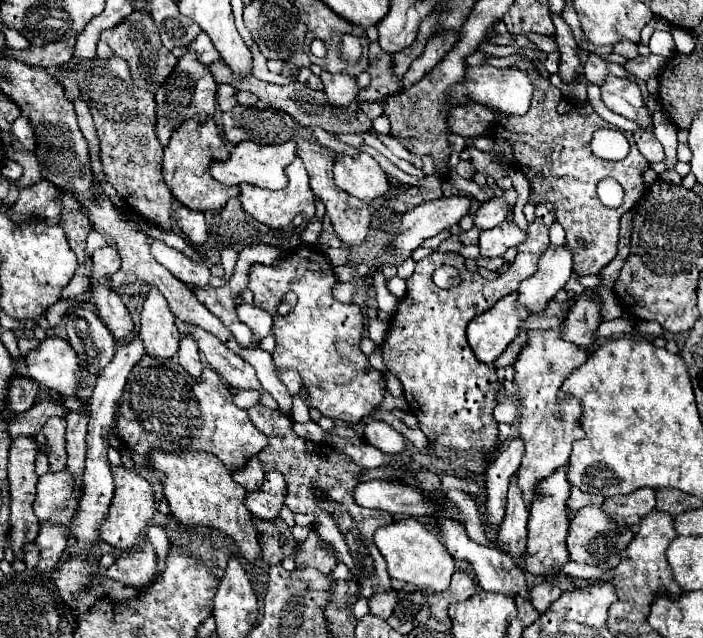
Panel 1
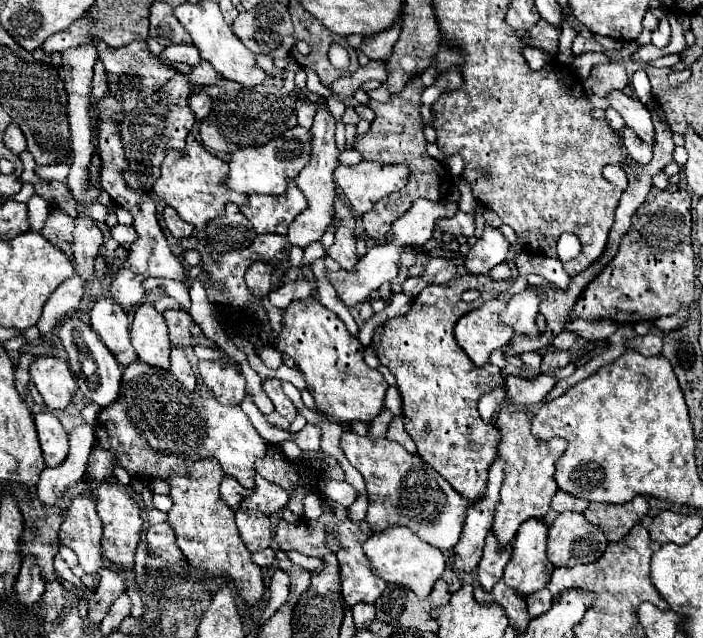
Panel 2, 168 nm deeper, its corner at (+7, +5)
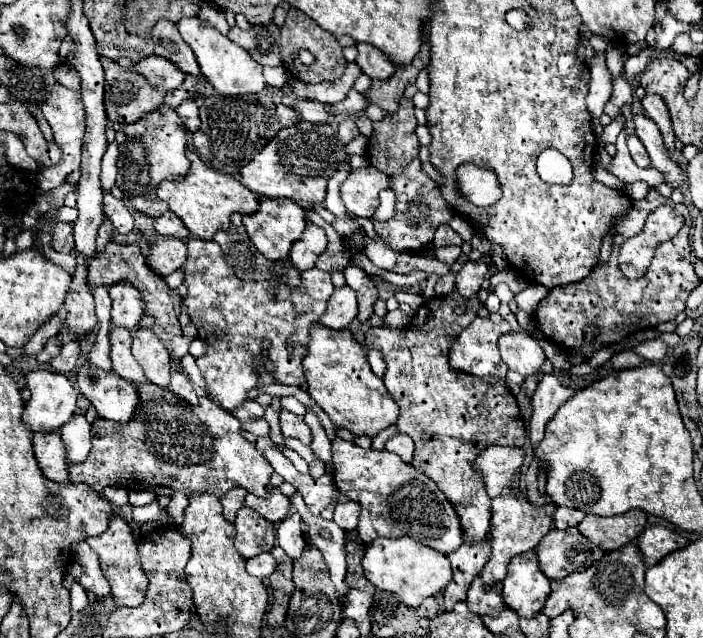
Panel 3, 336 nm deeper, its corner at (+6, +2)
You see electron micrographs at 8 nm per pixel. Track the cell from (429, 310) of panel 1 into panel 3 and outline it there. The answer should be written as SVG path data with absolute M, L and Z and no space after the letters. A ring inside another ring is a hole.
M452 292L448 296L428 300L422 308L418 308L416 316L412 318L412 322L406 328L384 326L384 328L370 328L366 332L368 350L380 350L384 354L386 372L382 376L382 382L384 382L386 390L392 394L392 398L396 400L396 404L400 406L400 420L396 426L402 434L408 434L416 442L412 466L416 470L424 472L428 478L432 478L436 482L436 486L446 494L446 498L450 500L450 504L454 506L454 510L458 514L462 532L468 542L484 542L488 538L488 514L490 514L484 480L480 476L476 476L476 472L472 468L474 458L478 456L480 450L484 450L490 444L518 448L526 442L526 430L524 430L524 422L520 416L520 408L516 404L516 398L506 390L506 386L502 382L496 386L490 386L480 378L474 378L474 376L462 374L462 372L454 372L448 366L448 352L450 352L452 342L476 318L478 310L480 310L478 298L462 300L460 294ZM454 304L476 306L476 312L468 310L466 314L458 316L458 314L454 314L454 308L452 308Z

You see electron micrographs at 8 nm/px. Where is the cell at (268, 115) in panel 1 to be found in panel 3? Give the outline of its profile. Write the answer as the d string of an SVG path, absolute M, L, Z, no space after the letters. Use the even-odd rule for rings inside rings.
M248 94L236 98L208 96L200 106L200 130L192 134L194 150L202 156L202 160L218 172L224 174L240 174L240 168L246 166L254 154L258 154L282 128L276 114L276 106L268 96Z

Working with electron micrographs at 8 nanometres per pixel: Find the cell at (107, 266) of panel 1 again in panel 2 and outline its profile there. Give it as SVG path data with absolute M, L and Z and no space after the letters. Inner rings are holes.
M73 273L73 277L69 277L65 283L61 283L55 289L55 293L49 297L49 301L45 303L43 315L37 321L41 337L49 335L51 329L59 323L59 319L63 315L77 309L81 297L83 297L83 279L79 277L79 273Z

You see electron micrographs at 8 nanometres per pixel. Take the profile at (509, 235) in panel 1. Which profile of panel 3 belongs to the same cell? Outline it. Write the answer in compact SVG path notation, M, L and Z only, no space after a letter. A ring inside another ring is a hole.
M466 262L464 266L462 266L462 270L456 274L456 290L458 290L458 294L462 296L462 298L472 298L472 296L476 296L478 294L478 290L480 290L480 286L482 286L482 282L484 282L484 276L488 274L488 266L486 266L486 262Z

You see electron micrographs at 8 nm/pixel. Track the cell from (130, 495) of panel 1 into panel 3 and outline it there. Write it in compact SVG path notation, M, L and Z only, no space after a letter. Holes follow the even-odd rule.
M114 516L108 530L96 538L88 538L86 544L98 554L100 558L100 568L102 574L106 576L110 588L112 588L112 598L118 606L140 606L144 602L144 592L148 588L148 578L142 574L140 564L136 562L136 542L132 538L132 530L128 522L120 516Z

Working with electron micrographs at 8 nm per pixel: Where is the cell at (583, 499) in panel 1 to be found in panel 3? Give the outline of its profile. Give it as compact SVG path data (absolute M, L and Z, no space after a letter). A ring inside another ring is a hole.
M568 508L554 510L554 528L558 528L558 530L578 526L582 520L584 520L584 512L580 512L580 510L568 510Z

